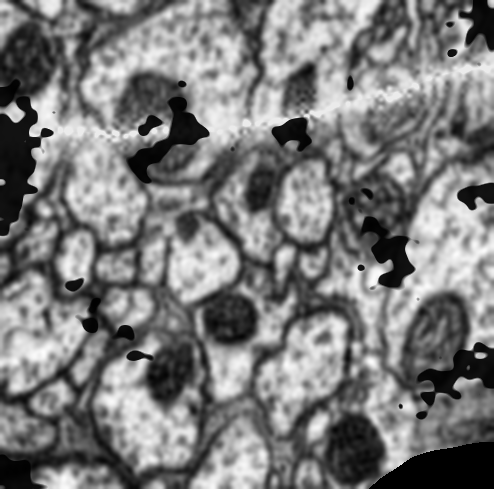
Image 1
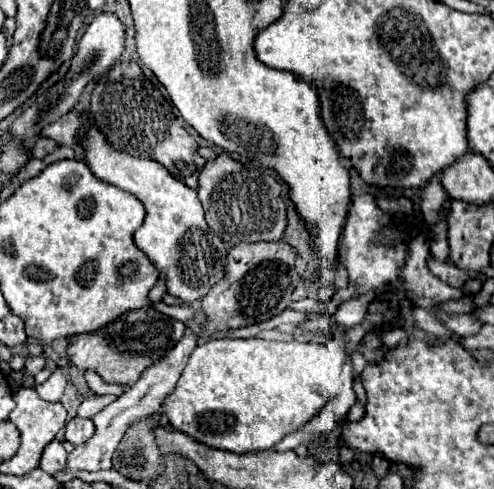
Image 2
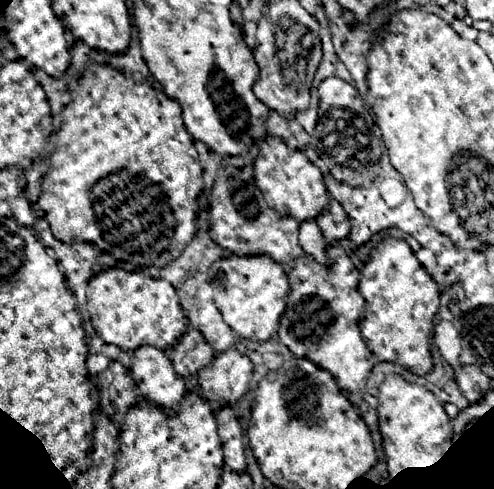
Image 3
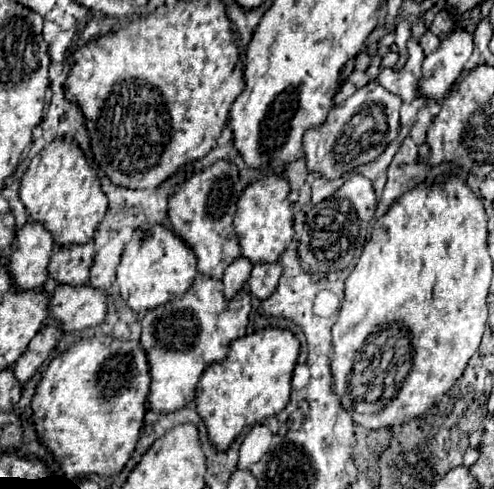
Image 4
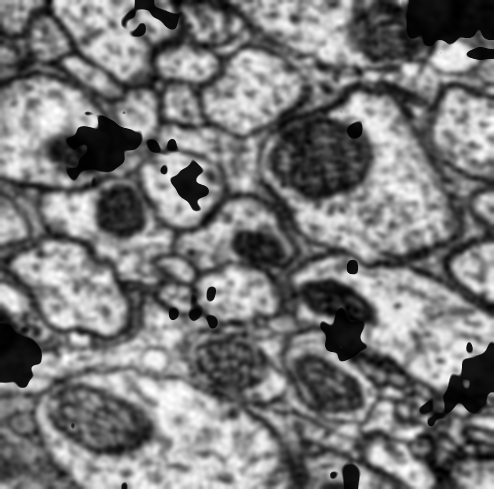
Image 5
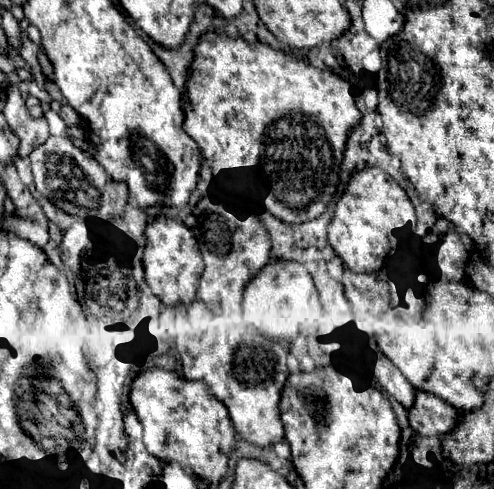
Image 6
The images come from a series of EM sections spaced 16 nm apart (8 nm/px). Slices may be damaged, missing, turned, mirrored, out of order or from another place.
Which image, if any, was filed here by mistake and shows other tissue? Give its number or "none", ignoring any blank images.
2

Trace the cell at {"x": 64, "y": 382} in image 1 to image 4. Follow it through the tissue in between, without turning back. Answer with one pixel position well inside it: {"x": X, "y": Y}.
{"x": 0, "y": 392}

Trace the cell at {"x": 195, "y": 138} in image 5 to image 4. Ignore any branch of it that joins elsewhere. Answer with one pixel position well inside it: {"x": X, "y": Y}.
{"x": 107, "y": 259}

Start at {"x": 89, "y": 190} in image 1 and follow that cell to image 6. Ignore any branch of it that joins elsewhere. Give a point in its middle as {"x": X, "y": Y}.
{"x": 373, "y": 215}

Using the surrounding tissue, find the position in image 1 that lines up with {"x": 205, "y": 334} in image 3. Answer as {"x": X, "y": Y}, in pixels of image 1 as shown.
{"x": 141, "y": 258}

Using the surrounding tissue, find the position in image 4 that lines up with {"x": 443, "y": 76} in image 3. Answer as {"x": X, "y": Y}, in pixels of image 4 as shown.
{"x": 445, "y": 262}

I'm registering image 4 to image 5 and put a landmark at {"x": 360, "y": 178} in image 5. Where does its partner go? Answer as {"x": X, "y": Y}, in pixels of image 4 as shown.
{"x": 157, "y": 88}

